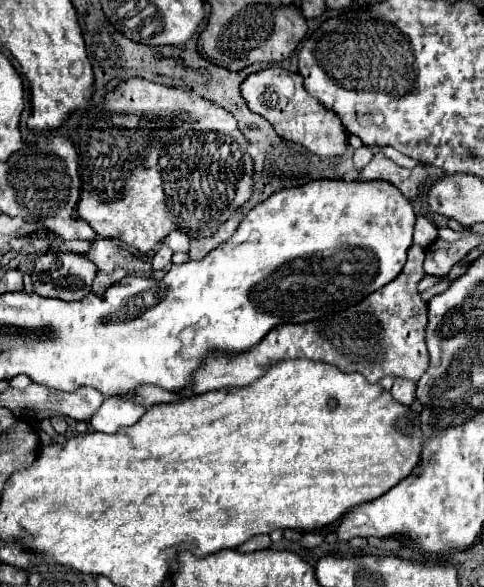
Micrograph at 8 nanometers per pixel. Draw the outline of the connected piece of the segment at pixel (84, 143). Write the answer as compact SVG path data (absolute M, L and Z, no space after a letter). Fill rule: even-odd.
M128 79L126 83L122 83L116 91L106 95L106 107L104 105L96 105L96 107L88 107L82 109L78 113L74 113L70 117L70 121L62 127L62 135L66 135L78 149L78 157L80 157L80 179L82 179L82 193L80 193L80 201L78 201L78 215L92 225L92 229L100 235L100 237L116 237L124 243L128 243L130 247L138 249L140 253L148 253L156 243L160 243L170 231L178 229L182 233L186 233L190 239L194 237L202 237L202 235L214 235L216 229L234 213L238 211L248 199L250 199L250 191L252 191L252 159L248 155L248 143L244 139L244 135L238 131L236 119L224 111L222 107L214 105L208 99L202 99L200 95L194 93L186 93L180 89L172 89L166 85L158 85L146 79ZM124 161L140 161L136 167L128 169L124 173Z

